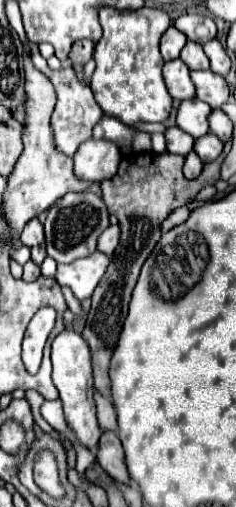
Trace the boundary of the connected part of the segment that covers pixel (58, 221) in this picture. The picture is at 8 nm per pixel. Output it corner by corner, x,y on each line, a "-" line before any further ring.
92,191
66,193
54,207
50,207
44,229
46,229
46,251
56,263
70,263
84,255
96,251
96,241
100,233
108,227
108,209
104,201

